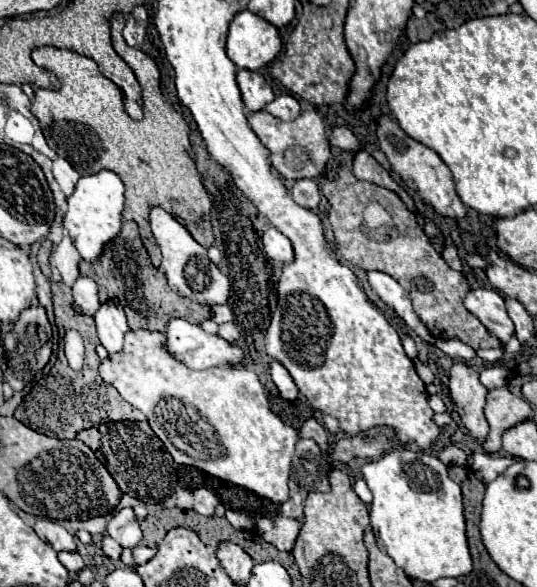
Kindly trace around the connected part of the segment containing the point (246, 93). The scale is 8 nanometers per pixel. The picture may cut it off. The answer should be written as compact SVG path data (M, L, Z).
M240 70L236 80L238 80L240 92L242 92L242 102L250 112L258 112L274 100L274 92L272 92L270 84L258 72Z

